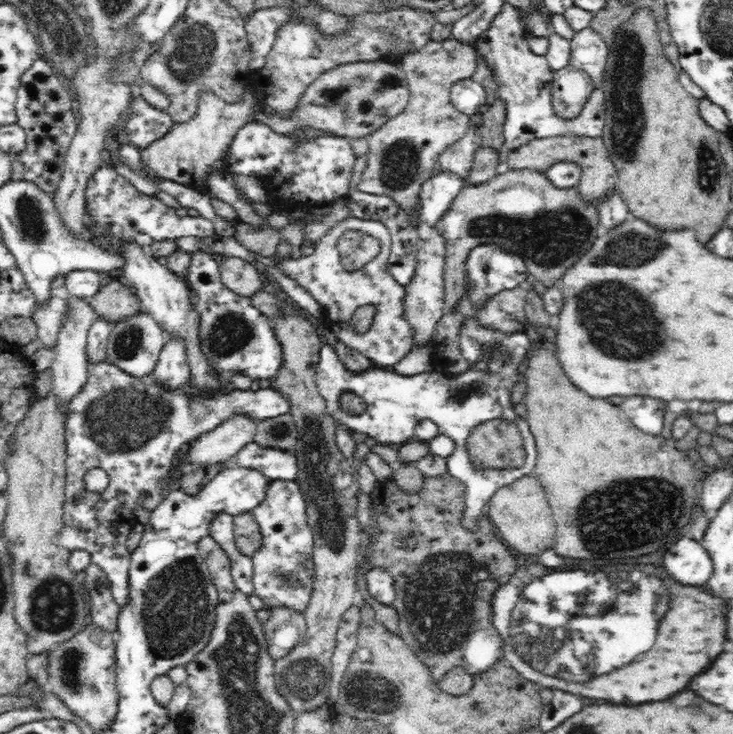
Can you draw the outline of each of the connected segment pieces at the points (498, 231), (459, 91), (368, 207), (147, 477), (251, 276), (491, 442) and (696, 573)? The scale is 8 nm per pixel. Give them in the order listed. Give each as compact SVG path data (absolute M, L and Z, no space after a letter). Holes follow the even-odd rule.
M508 169L505 171L500 171L494 178L490 179L488 182L483 182L479 185L466 185L454 198L446 212L443 216L439 218L433 227L438 231L439 235L445 240L445 271L444 271L444 312L446 312L450 307L456 306L455 302L458 300L463 293L463 288L466 286L466 275L463 269L466 267L468 254L472 248L480 246L481 244L495 244L500 245L503 249L512 251L514 254L520 256L525 261L527 265L528 274L532 274L534 278L540 284L546 286L546 288L554 288L554 286L560 286L560 280L564 276L564 272L568 268L572 267L574 263L577 262L579 258L582 258L590 248L592 248L592 243L598 238L598 228L600 228L599 214L596 212L596 206L591 203L584 202L583 198L579 197L578 190L573 188L560 188L554 186L548 178L540 171L533 171L528 169Z
M471 78L456 81L451 86L450 98L458 112L468 118L476 118L486 108L486 93L482 86Z
M352 190L342 203L352 217L361 218L364 222L368 220L379 221L381 227L386 228L391 235L391 251L388 255L388 272L391 277L401 285L408 284L416 271L416 255L417 250L420 250L422 241L418 237L417 231L409 221L407 212L397 207L391 198L384 195L361 193L358 190Z
M98 362L98 363L88 363L88 378L84 384L84 388L80 390L80 394L76 394L76 398L72 398L70 402L70 412L65 418L65 444L67 446L67 454L70 454L70 458L67 458L67 470L72 470L68 472L67 481L66 481L66 526L62 530L62 533L59 537L60 545L70 549L70 552L73 550L85 550L92 555L92 562L96 563L104 572L106 573L108 582L110 582L110 588L112 592L112 597L118 605L119 611L122 611L126 604L130 602L130 592L129 588L129 576L130 574L130 564L131 564L131 552L126 547L126 541L128 540L128 534L132 530L133 526L137 524L136 517L134 516L133 510L136 508L136 504L143 504L145 508L152 511L155 510L164 500L164 494L167 492L165 489L165 481L169 478L170 474L173 474L173 469L175 465L172 463L174 456L178 456L178 448L188 442L188 440L196 440L196 436L202 436L204 432L210 433L212 429L216 428L220 423L227 420L228 417L235 416L236 413L248 413L248 416L252 417L253 420L263 421L264 419L282 416L283 414L290 413L290 404L288 399L280 393L280 391L269 386L264 389L258 389L257 391L248 392L230 392L230 394L222 394L222 396L214 396L214 398L200 398L199 396L194 396L194 400L190 400L190 397L184 398L184 394L178 390L164 390L163 386L159 386L158 382L155 382L154 375L148 374L144 378L134 378L130 374L126 374L123 370L120 370L118 366L114 366L110 362ZM90 468L102 468L106 471L106 474L110 478L110 483L107 488L104 488L102 492L90 492L87 490L84 476L86 476L86 470Z
M223 256L219 270L222 282L236 294L249 299L268 288L262 274L252 264L235 256Z
M468 317L459 326L458 347L463 359L470 364L470 368L455 375L441 373L435 369L412 376L394 374L392 371L384 372L382 369L370 369L356 374L345 368L330 345L324 344L324 362L320 362L318 368L315 368L316 388L325 400L328 413L337 420L338 424L346 424L350 432L364 432L382 444L400 444L406 438L414 436L414 426L424 418L430 418L432 422L435 422L438 426L438 434L449 436L454 441L454 452L448 456L447 470L454 479L464 484L466 490L464 490L462 524L466 530L476 532L478 519L486 512L492 496L497 494L498 490L512 485L513 482L533 475L537 460L536 443L528 421L516 413L514 409L516 404L512 401L512 390L520 380L520 366L524 364L524 358L528 358L528 350L532 350L532 336L533 333L528 329L515 333L502 333L498 329L480 324L476 317ZM498 345L508 349L510 362L499 364L492 360L492 367L475 368L479 354L486 347ZM342 394L353 394L361 398L366 405L364 411L360 414L348 413L340 403Z
M686 532L679 538L678 542L668 548L668 552L663 555L662 565L667 569L670 575L684 584L701 585L707 582L711 575L713 562L701 541L691 538Z

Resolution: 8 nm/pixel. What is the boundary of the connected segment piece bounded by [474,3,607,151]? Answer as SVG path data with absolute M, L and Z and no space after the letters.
M505 4L488 31L481 34L474 48L485 59L486 66L496 76L498 96L505 102L507 118L503 125L503 144L514 151L534 139L576 135L601 136L607 122L606 95L602 88L594 88L580 115L574 120L556 116L551 105L552 70L545 57L536 56L528 47L530 35L524 31L522 19L516 9Z

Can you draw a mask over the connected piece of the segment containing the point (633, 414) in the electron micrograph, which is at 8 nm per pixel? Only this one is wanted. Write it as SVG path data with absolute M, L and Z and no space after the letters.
M634 395L624 397L619 407L624 414L628 414L630 422L640 428L642 432L652 435L660 435L664 428L664 412L667 403L661 400L654 400L652 397Z

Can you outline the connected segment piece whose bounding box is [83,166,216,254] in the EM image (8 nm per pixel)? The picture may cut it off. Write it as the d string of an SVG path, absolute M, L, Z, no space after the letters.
M100 166L93 172L91 178L86 182L83 199L86 227L89 228L89 233L86 233L85 238L90 240L96 248L110 254L120 253L122 247L128 246L128 242L135 242L135 246L150 247L154 242L170 240L170 238L177 239L184 235L192 235L203 239L216 234L212 221L202 216L190 217L186 215L183 218L179 218L175 209L166 206L156 196L148 196L140 192L124 176L116 173L112 166Z

